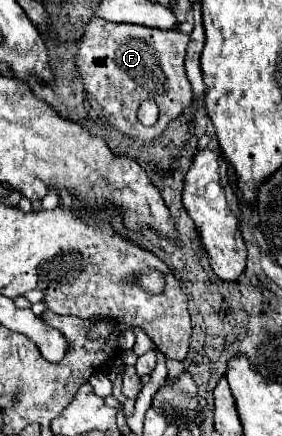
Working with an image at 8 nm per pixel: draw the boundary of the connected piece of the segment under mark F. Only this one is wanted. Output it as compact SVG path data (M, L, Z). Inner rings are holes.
M92 18L78 42L74 64L86 92L98 102L112 126L130 138L152 142L162 136L168 122L186 110L194 98L184 70L186 46L188 34L178 28L160 30L140 24L116 24L102 18ZM148 98L156 98L160 108L160 120L150 128L140 124L136 118L140 102Z

